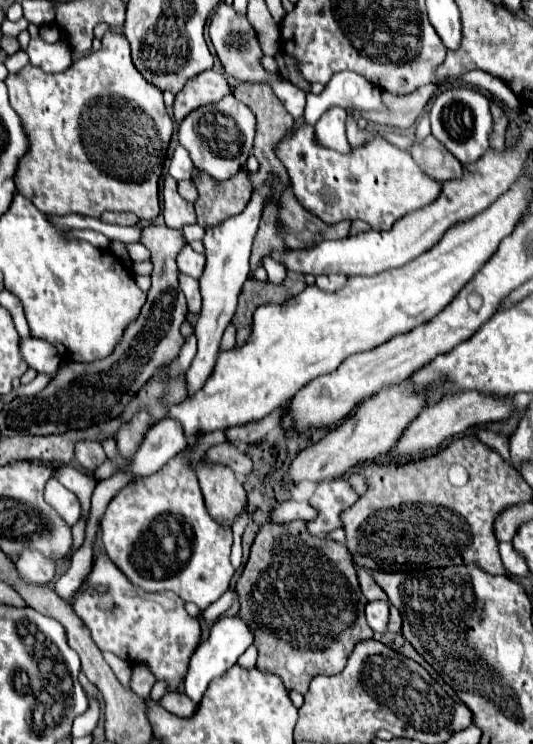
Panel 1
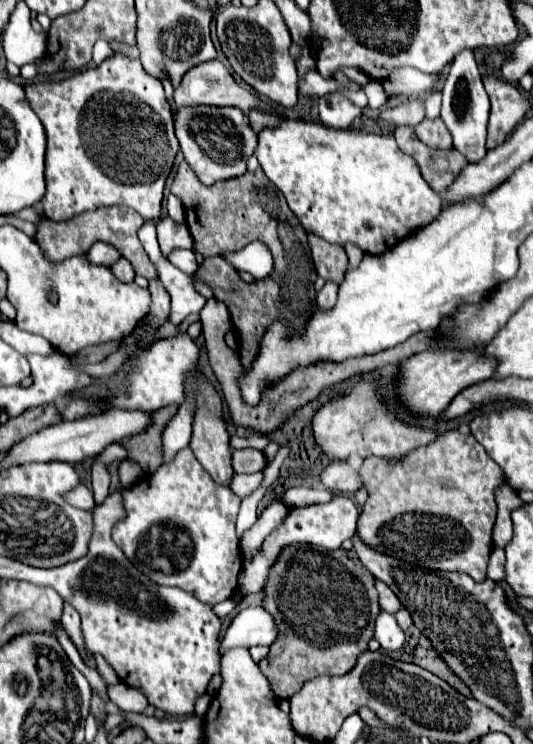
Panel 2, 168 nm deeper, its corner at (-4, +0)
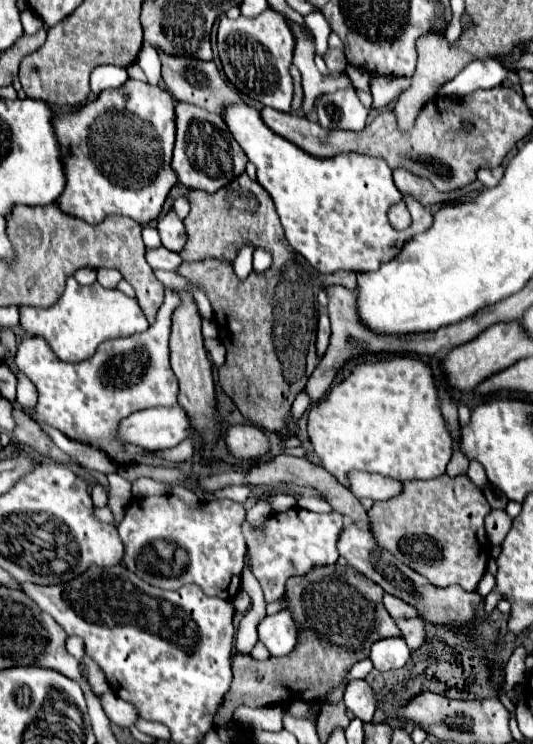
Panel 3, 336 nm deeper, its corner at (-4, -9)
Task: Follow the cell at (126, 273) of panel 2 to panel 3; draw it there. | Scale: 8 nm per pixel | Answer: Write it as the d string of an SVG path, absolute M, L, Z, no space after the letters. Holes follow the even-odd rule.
M97 269L97 281L105 289L115 289L117 283L121 281L121 273L119 271L113 271L113 269Z

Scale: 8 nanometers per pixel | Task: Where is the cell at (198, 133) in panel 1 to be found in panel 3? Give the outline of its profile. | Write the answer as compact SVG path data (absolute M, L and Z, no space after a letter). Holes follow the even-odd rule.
M177 103L175 113L177 113L177 141L171 167L179 183L183 183L187 189L215 193L227 183L231 183L237 175L241 175L241 171L245 171L247 165L245 153L241 151L241 147L237 147L237 141L233 139L233 135L229 135L225 121L217 113L209 113L191 103Z

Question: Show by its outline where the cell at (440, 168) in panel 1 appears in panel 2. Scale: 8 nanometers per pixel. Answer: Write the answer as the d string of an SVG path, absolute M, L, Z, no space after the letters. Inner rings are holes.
M397 126L393 136L399 148L417 160L423 178L439 194L447 190L447 186L457 178L459 170L463 170L467 164L467 160L455 149L439 152L425 146L415 136L415 130L411 126Z

